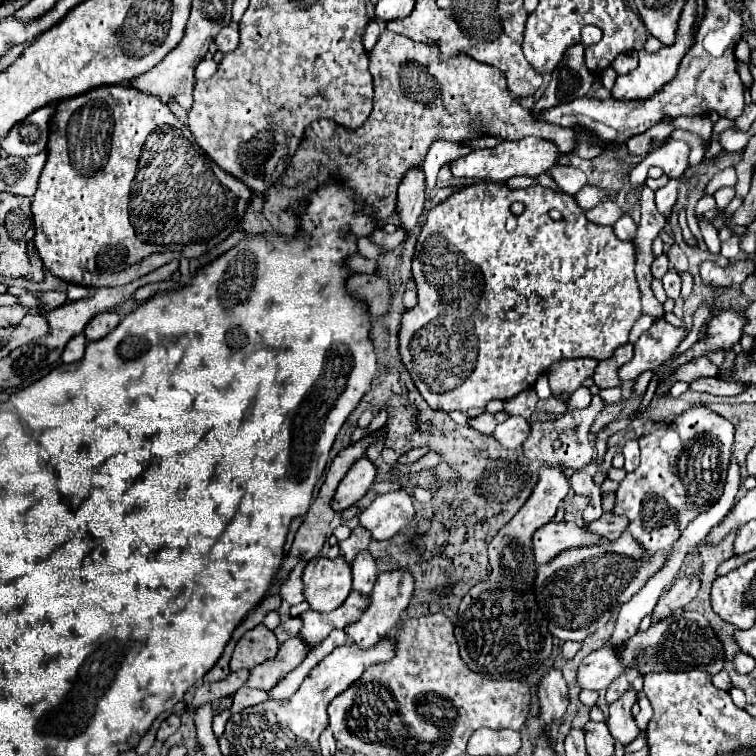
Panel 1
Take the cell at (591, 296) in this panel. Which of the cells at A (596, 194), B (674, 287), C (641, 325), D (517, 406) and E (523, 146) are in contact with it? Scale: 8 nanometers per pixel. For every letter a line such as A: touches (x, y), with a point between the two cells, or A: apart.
A: touches (578, 204)
B: apart
C: touches (631, 327)
D: touches (518, 394)
E: touches (494, 181)

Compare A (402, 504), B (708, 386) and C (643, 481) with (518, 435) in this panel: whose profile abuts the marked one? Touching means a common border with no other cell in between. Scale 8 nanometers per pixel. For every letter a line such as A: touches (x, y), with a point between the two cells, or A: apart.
A: apart
B: apart
C: apart

